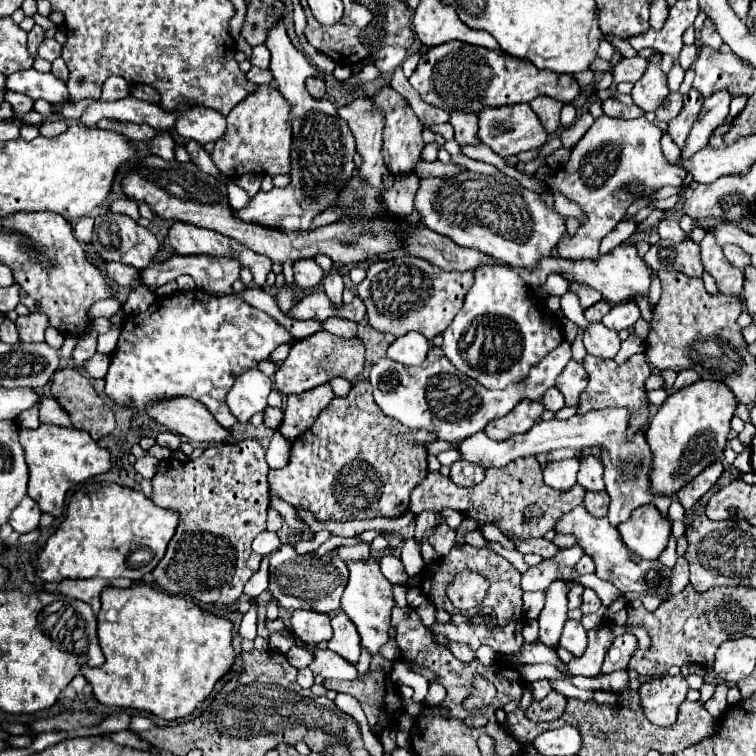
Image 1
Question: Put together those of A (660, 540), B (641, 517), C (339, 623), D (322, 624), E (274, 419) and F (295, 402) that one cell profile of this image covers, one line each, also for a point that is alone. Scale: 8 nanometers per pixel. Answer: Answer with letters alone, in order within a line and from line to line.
A B
C
D
E
F

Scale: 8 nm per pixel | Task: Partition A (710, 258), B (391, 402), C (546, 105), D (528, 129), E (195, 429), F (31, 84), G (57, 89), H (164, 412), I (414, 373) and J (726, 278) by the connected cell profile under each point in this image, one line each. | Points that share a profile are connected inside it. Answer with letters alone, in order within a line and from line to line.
A J
B I
C
D
E H
F G

